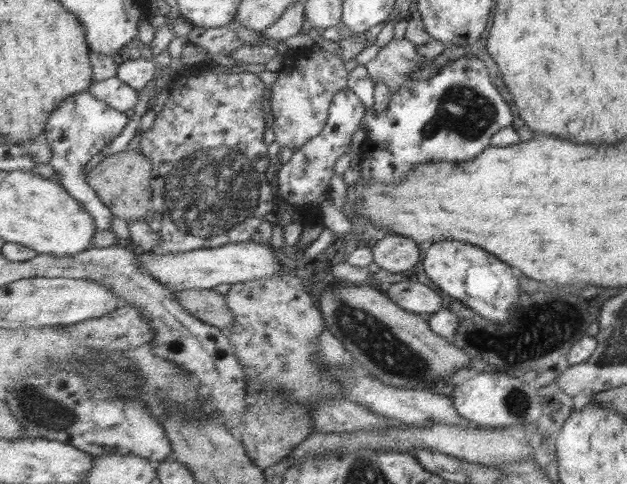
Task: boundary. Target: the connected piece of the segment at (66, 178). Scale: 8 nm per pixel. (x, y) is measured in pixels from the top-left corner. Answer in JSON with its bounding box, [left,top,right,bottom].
[43,90,130,231]

